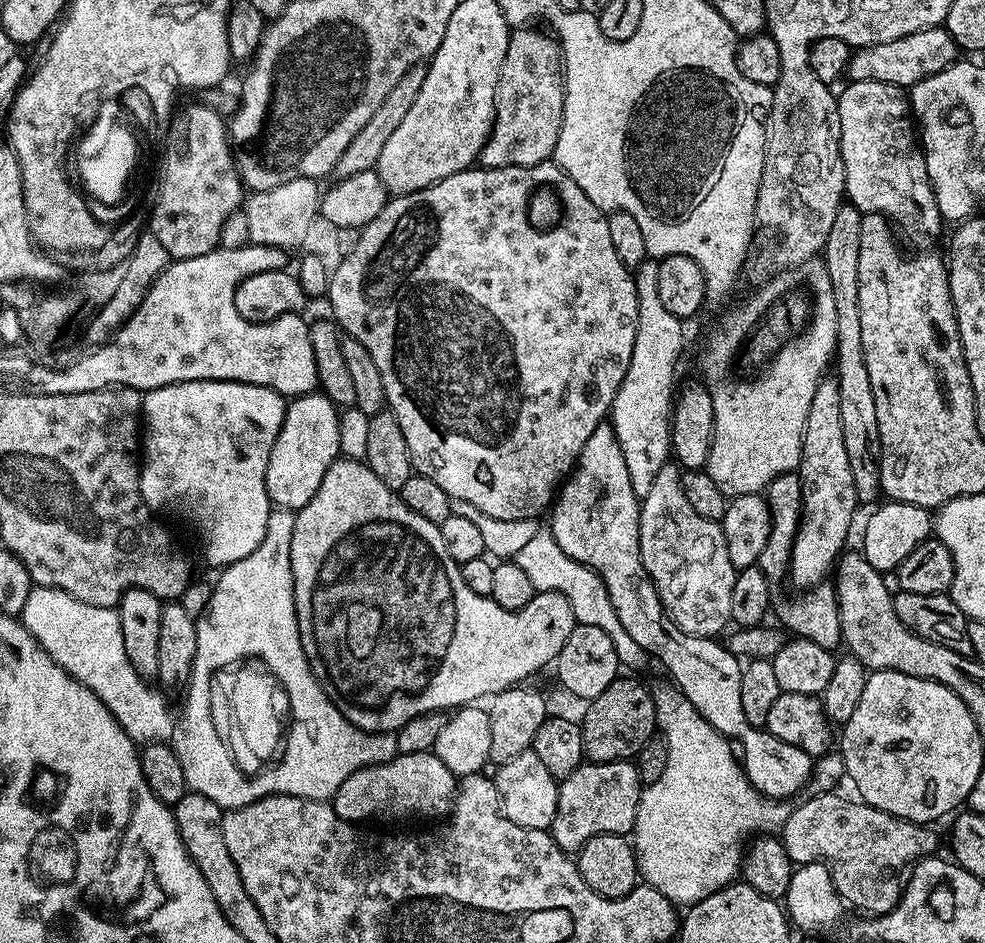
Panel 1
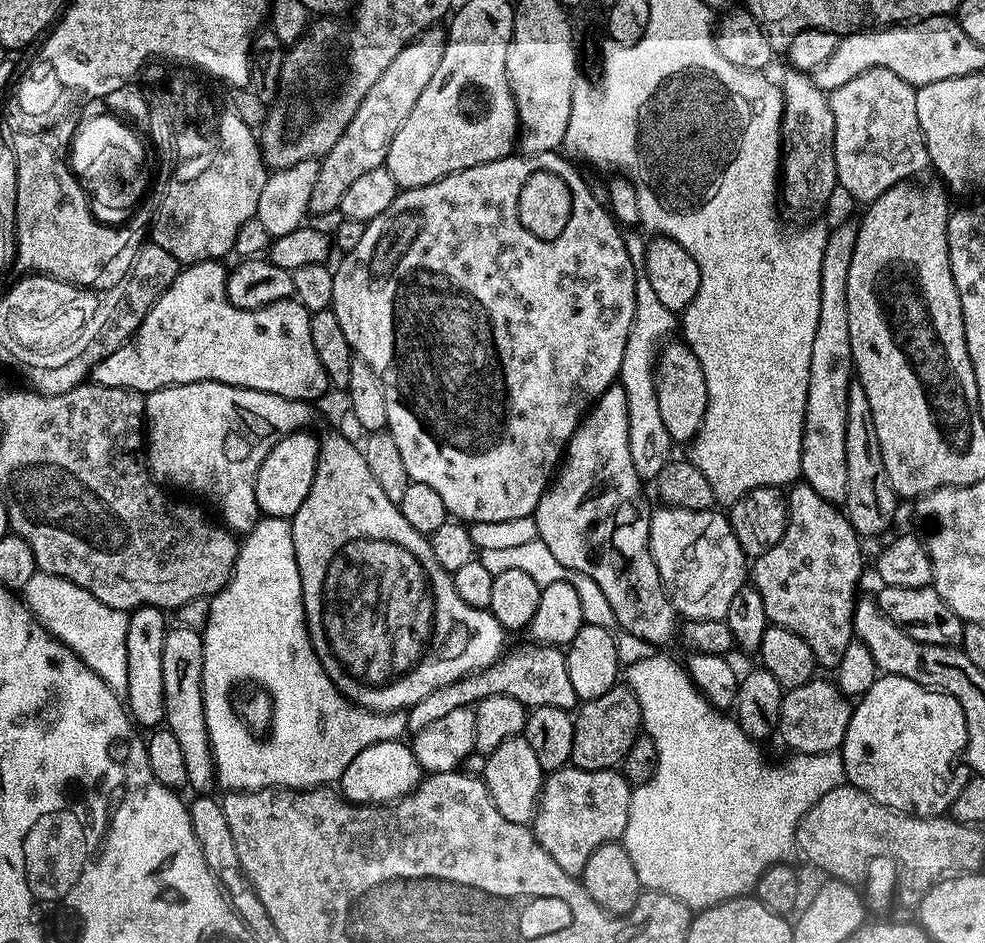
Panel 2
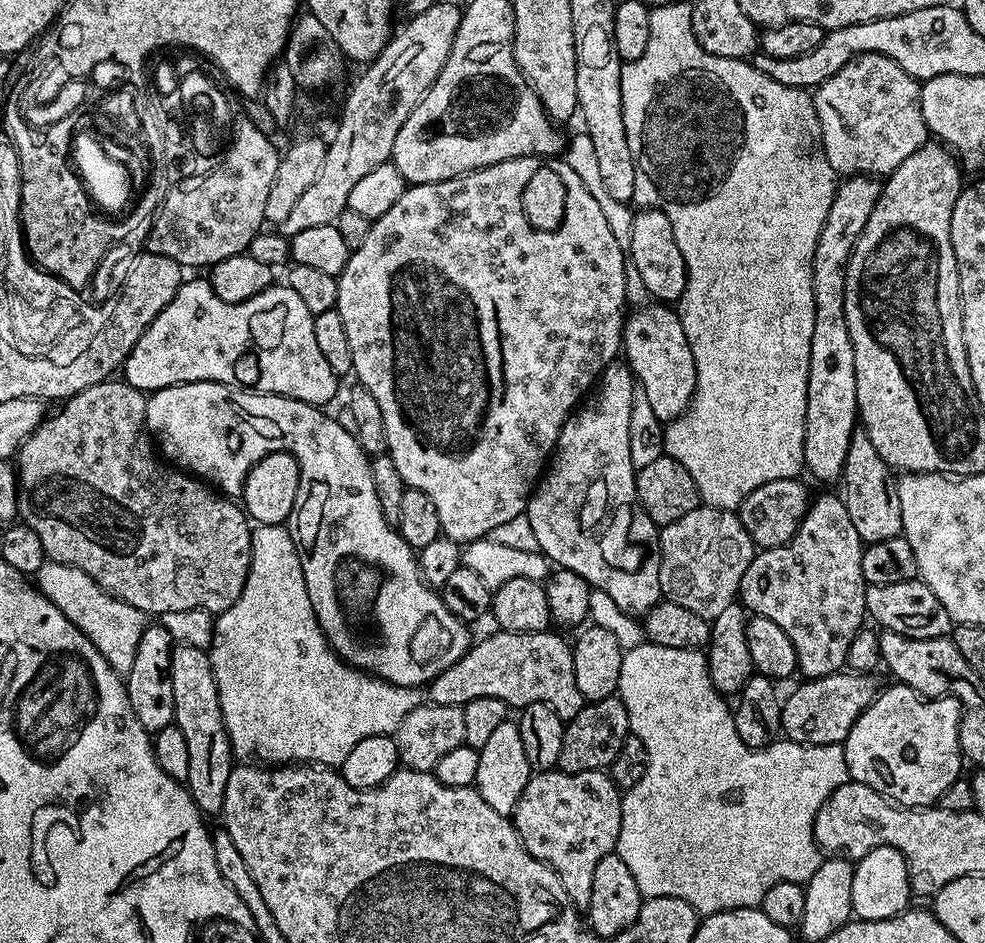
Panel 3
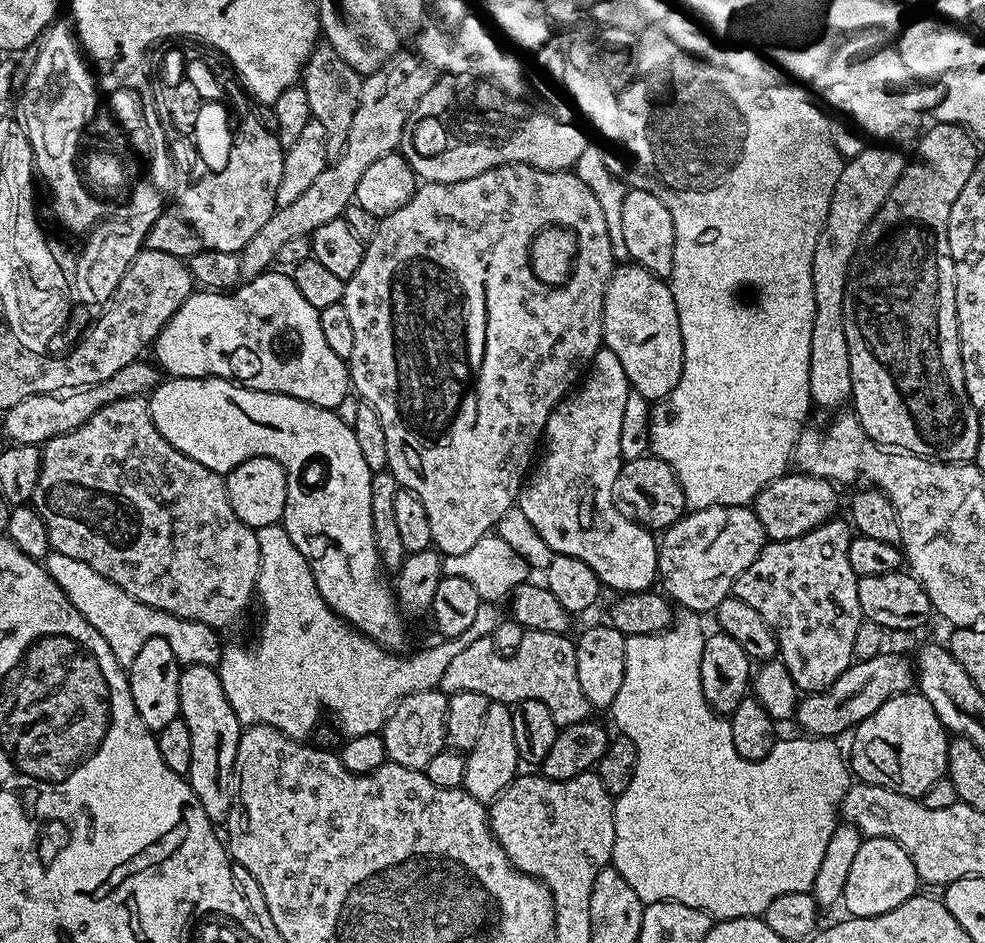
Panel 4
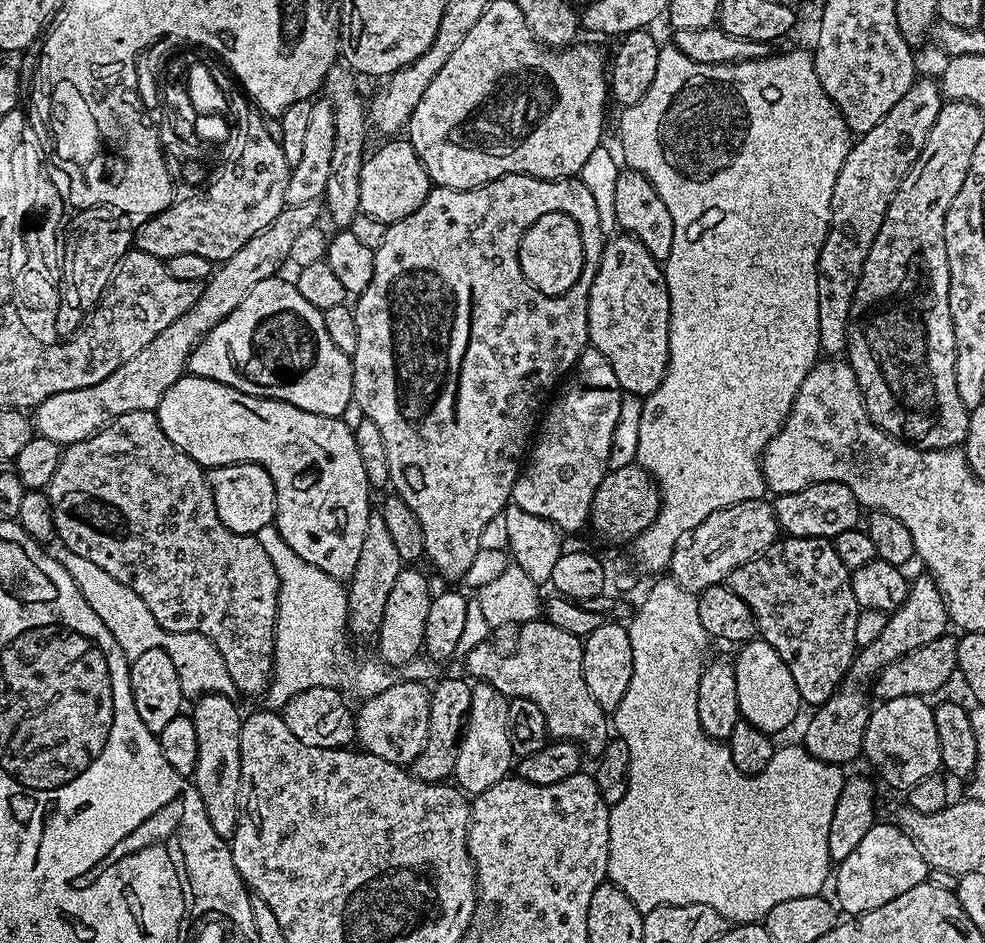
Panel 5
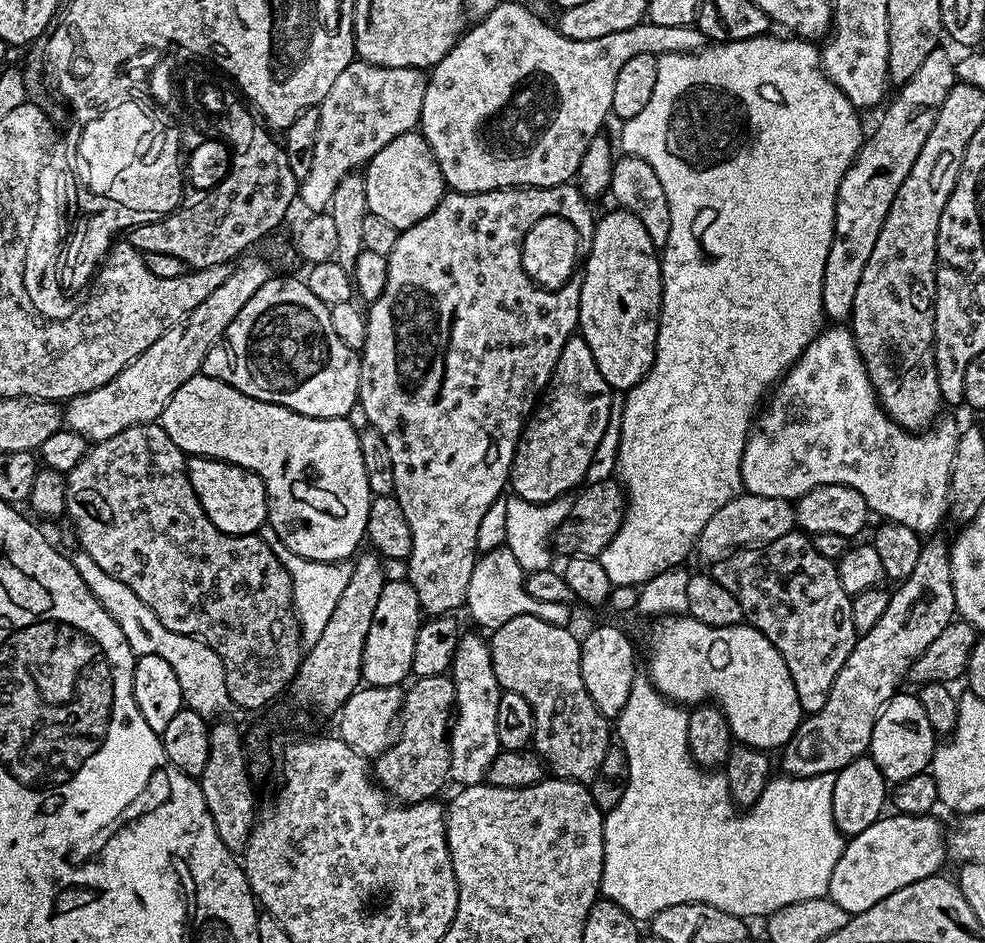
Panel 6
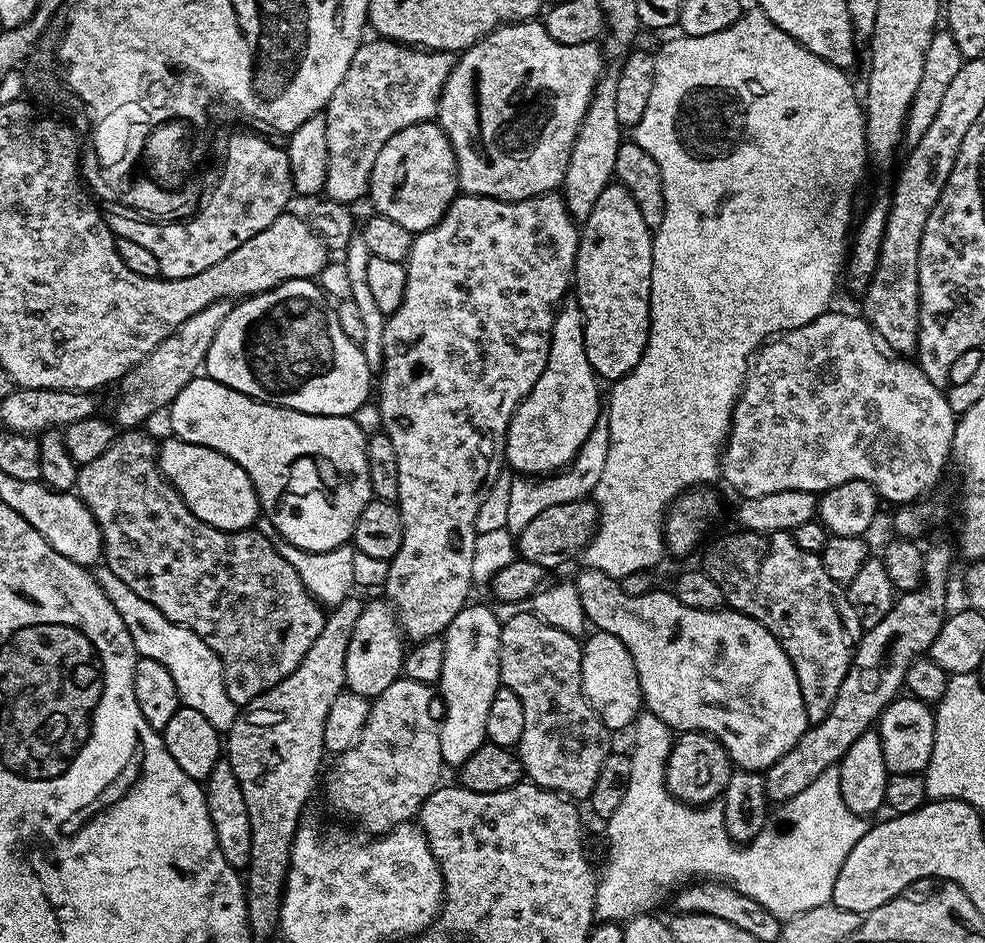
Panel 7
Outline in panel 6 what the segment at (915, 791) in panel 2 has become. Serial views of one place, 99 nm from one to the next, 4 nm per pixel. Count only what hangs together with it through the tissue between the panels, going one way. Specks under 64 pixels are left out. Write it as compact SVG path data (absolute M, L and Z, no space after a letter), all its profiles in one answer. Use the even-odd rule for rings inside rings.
M901 690L880 711L878 722L874 722L868 752L885 779L895 785L906 778L914 778L914 774L929 771L937 743L938 733L926 719L919 695L912 693L911 696L907 690Z

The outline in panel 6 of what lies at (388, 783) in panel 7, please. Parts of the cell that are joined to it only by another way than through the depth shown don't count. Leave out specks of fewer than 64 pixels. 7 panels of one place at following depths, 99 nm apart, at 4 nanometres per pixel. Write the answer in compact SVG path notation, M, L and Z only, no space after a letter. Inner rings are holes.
M451 675L422 676L415 681L416 685L404 693L404 706L398 721L398 735L392 747L374 760L374 779L393 801L402 804L421 804L424 800L439 797L440 787L449 783L450 777L450 714L456 711L456 690Z

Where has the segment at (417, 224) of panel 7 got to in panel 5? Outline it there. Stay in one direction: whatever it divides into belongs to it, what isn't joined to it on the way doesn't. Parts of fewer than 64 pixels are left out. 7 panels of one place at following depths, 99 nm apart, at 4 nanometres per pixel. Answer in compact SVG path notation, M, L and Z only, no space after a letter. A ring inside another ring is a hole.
M392 138L376 153L369 155L362 166L360 175L360 210L370 218L378 218L385 226L414 214L422 202L426 202L432 187L432 179L422 166L414 146L407 139Z

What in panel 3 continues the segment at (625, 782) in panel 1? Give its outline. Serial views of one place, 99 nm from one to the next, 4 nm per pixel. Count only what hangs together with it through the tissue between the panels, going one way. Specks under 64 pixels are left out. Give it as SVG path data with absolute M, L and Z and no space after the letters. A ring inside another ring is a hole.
M559 770L535 773L526 782L522 798L518 798L514 823L528 853L556 871L566 894L570 894L577 909L587 909L590 902L590 886L594 886L594 870L598 862L602 862L602 858L615 853L622 826L622 792L616 787L611 775L604 770L582 774Z

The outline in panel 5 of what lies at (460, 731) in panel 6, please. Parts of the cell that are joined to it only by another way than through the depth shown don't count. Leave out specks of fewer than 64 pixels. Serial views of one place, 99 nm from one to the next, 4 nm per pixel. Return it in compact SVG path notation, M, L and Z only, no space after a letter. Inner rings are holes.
M487 682L472 684L468 723L464 725L464 735L460 737L458 762L454 773L455 783L461 792L475 794L490 790L490 786L505 779L513 771L510 730L506 730L507 709L508 700L494 685Z

